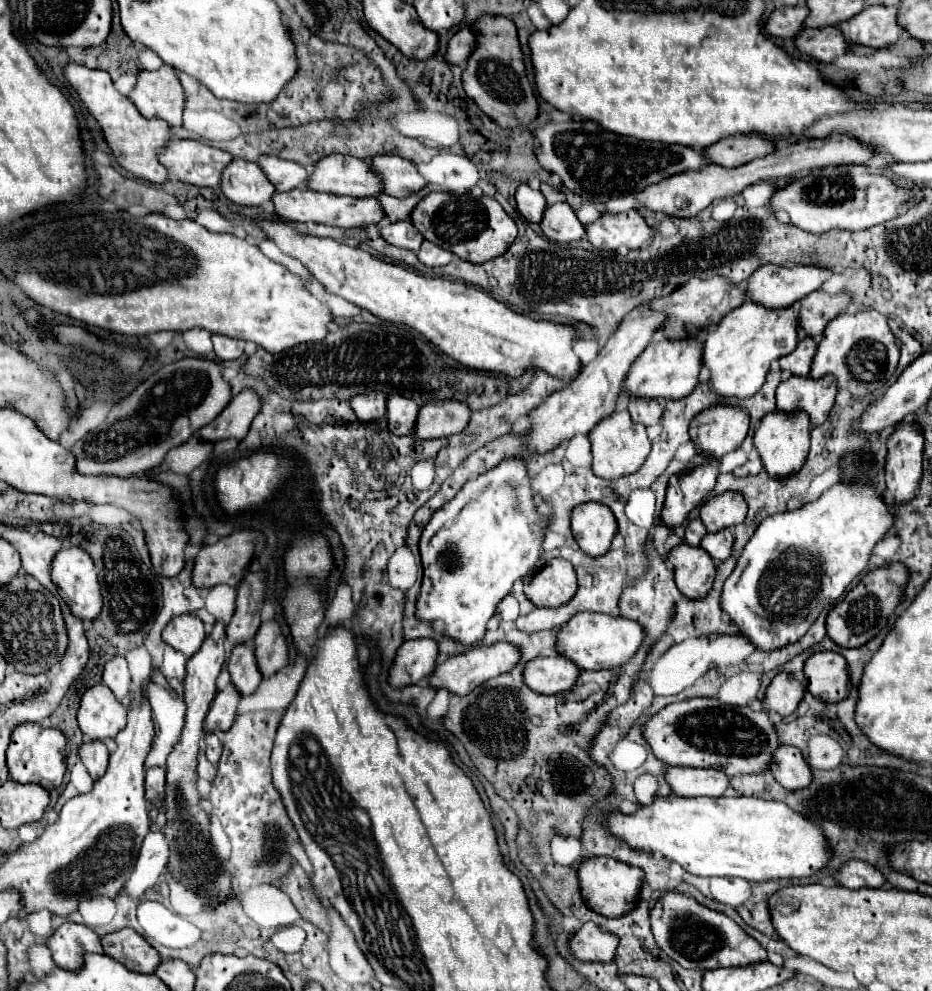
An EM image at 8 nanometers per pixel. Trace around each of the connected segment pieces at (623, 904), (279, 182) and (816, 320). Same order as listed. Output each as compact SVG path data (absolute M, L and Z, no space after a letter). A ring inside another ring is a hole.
M600 856L600 858L590 858L582 862L578 870L578 878L582 886L582 896L586 898L586 902L590 902L590 908L594 912L602 916L622 916L634 910L634 906L640 900L640 888L644 884L644 870L638 866L618 862L614 858Z
M260 158L260 168L276 186L278 192L290 192L294 188L306 186L310 174L296 162L282 158Z
M812 292L806 298L800 300L800 316L798 316L798 326L800 330L814 338L816 344L820 340L820 334L824 332L826 324L836 318L846 306L850 304L850 296L844 292L838 292L834 296L826 292Z

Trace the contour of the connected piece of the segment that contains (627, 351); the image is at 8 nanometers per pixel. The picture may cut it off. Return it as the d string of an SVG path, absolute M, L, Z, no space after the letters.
M642 306L632 310L626 320L622 320L618 330L610 336L600 354L582 368L578 378L568 388L548 396L546 402L530 414L530 432L526 436L530 454L534 450L538 454L544 454L556 448L562 440L574 438L576 434L588 434L600 420L608 418L614 412L616 400L622 392L624 376L630 370L632 362L638 358L638 354L642 354L652 334L658 330L658 322L662 322L662 314L650 314L650 310Z

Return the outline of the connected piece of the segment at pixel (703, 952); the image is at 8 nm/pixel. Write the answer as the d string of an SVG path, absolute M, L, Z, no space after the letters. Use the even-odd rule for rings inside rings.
M668 892L654 904L650 918L658 948L672 960L676 960L682 968L716 970L724 966L746 966L768 958L766 950L752 936L748 936L734 920L730 920L722 912L698 904L690 896Z

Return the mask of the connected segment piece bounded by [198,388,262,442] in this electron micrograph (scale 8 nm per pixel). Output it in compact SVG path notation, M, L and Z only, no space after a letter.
M244 388L238 396L230 400L230 404L214 418L208 426L204 426L198 434L206 442L218 442L226 438L242 440L248 434L248 428L254 416L260 412L260 398L252 388Z

